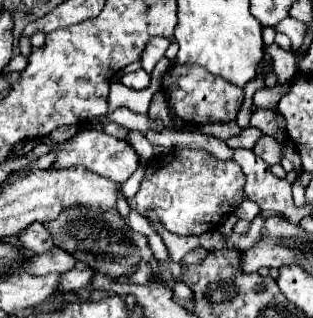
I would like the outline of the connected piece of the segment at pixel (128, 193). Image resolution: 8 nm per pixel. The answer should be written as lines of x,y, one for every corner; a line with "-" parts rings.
140,164
135,173
123,184
121,184
121,191
126,199
132,198
140,187
140,182
145,176
146,166

